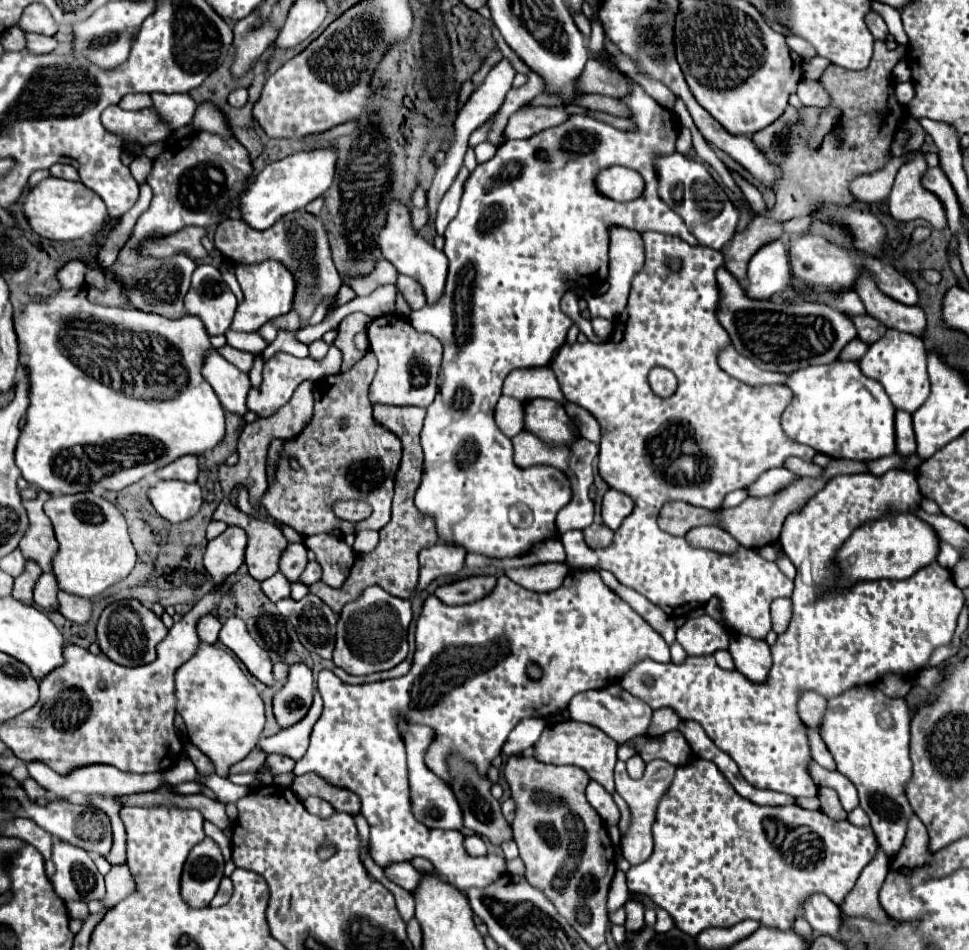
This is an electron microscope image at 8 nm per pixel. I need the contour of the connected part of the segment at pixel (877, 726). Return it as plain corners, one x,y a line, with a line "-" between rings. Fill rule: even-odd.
861,685
827,699
827,711
819,729
823,743
837,763
837,771
857,787
859,805
869,815
871,829
889,859
901,849
907,819
913,815
905,797
905,785
911,779
911,759
907,753
909,721
911,711
903,699
891,699
877,687

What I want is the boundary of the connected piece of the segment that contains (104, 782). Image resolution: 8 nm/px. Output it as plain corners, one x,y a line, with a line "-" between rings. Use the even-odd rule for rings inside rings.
185,759
185,761
179,761
177,765
173,765
169,771
163,771
163,773
149,773
149,774
135,774
135,773
123,773
123,771
117,771
115,767
109,767
109,765
89,765
89,767
81,767
81,769
75,769
71,775
67,777
61,777
59,773
55,773
53,769
49,769
47,765
39,763
39,761
31,761
27,765
29,769
29,775
49,793
57,795
57,797
69,801
73,804
84,805
87,795
107,795
107,797
121,797
121,795
133,795
133,793
139,793
139,791
155,791
159,789
161,785
169,783
169,785
177,785
177,783
183,783
183,781
193,781
197,777
197,771
195,771
195,765
191,763
191,759

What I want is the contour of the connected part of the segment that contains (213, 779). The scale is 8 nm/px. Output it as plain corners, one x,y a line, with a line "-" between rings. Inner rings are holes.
211,773
211,775
199,775
197,779
203,785
207,785
211,791
215,791
221,803
237,803
241,797
245,797
249,793
249,787
233,785
229,779
223,779
223,777
215,775
215,773

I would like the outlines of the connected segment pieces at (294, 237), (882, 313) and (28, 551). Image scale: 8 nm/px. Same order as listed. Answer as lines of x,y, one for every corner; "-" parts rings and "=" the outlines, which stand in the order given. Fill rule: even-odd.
293,211
277,221
267,231
255,231
245,225
241,219
227,219
215,231
215,247
223,253
223,257
235,263
261,263
265,259
277,259
287,265
287,269
297,277
297,295
293,309
307,321
315,307
325,299
335,295
341,289
341,277
333,265
327,233
319,217
313,217
305,211
=
861,277
857,283
857,293
867,309
867,313
879,319
885,327
907,331
915,337
925,337
927,321
921,307
907,307
883,295
871,277
=
37,489
37,499
23,501
27,517
29,517
29,529
19,541
19,549
25,559
33,559
41,565
43,571
51,571
53,555
57,553
57,541
53,535
53,527
49,517
43,513
43,503
51,497
47,491

